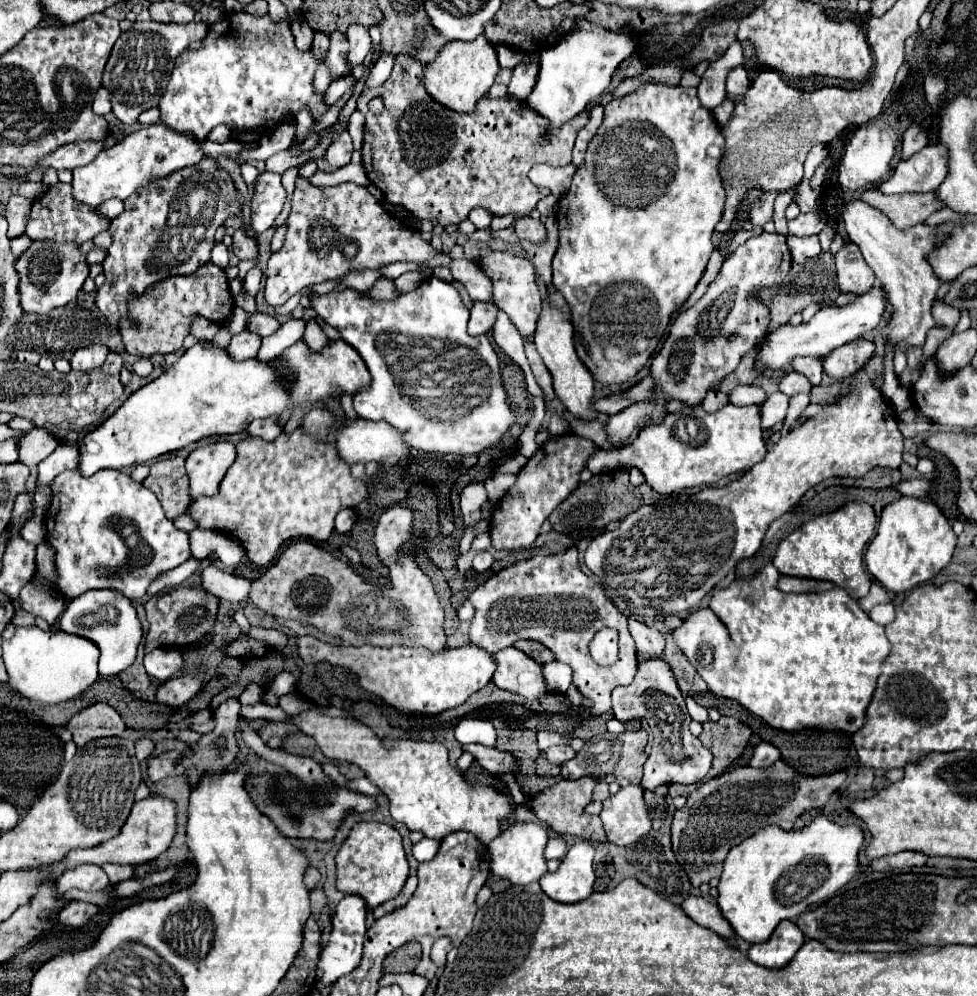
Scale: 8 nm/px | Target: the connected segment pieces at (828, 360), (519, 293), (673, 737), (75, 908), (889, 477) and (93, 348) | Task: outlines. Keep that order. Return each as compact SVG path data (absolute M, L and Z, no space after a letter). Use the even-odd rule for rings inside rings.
M856 339L844 343L824 357L824 371L832 379L846 379L858 371L874 353L874 343L868 339Z
M504 251L488 253L482 261L484 261L484 273L494 283L494 299L498 307L508 313L508 317L516 323L516 327L524 337L530 337L536 331L536 321L542 311L542 295L536 285L534 265L526 257L518 257Z
M650 659L638 665L638 673L634 681L626 687L616 687L612 691L612 709L614 717L620 721L626 719L646 719L652 733L654 733L654 749L644 765L644 789L656 789L658 785L670 785L670 783L700 783L712 765L712 753L702 745L698 737L694 737L688 729L690 715L682 697L682 691L678 689L676 677L672 673L672 667L662 659Z
M72 899L66 907L62 907L58 919L60 919L62 925L68 925L68 927L82 927L82 925L86 925L86 921L88 921L96 911L98 911L98 905Z
M876 467L868 475L862 477L862 487L872 487L872 489L882 489L882 487L892 487L900 483L900 471L898 469L884 469Z
M90 345L90 347L74 351L70 365L72 369L78 369L78 371L90 371L90 369L100 367L106 361L108 353L110 349L106 345Z

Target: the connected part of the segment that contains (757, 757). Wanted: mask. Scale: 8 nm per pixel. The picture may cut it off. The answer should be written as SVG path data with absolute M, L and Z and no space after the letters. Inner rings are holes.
M762 741L758 747L756 747L756 751L754 751L754 755L752 755L752 759L750 759L750 765L752 767L770 767L774 761L778 761L780 759L780 751L772 745L772 743L766 743L766 741Z

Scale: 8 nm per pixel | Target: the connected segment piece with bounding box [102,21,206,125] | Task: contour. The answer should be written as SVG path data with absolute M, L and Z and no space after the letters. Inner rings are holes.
M136 21L132 29L120 35L116 41L110 59L102 73L102 85L110 91L112 111L114 115L132 125L138 121L138 115L146 109L158 105L162 91L166 91L166 83L170 79L170 71L174 69L176 55L182 53L192 41L200 41L204 37L204 23L156 23L156 21Z

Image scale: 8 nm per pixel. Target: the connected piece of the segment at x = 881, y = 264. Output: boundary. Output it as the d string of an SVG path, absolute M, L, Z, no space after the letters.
M852 199L844 203L840 209L840 217L844 221L848 239L860 247L866 263L882 283L888 303L894 307L888 325L882 329L884 345L888 345L892 351L900 349L902 353L914 347L924 347L926 331L934 323L930 309L942 285L942 279L934 275L934 269L928 261L930 253L934 253L938 247L936 241L938 227L922 223L902 231L890 225L890 219L886 219L886 215L882 215L876 209L870 209L868 203L862 199Z

